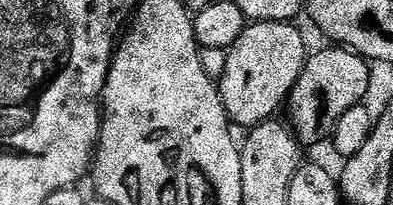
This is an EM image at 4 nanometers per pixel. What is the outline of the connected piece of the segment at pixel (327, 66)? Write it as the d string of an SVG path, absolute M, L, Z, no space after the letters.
M328 45L325 51L313 50L304 61L304 68L288 95L286 112L291 134L297 143L320 143L335 131L346 109L361 106L370 82L370 63L355 51L339 45Z

